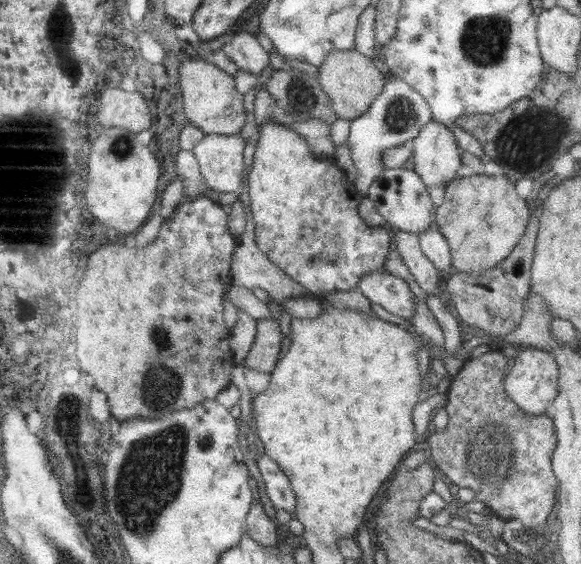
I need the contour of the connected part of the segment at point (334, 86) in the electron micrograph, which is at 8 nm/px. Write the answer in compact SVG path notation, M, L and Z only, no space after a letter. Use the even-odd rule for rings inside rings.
M355 48L352 50L331 50L317 67L317 79L322 90L330 97L331 107L338 119L355 120L366 113L372 101L384 88L383 75L372 63L370 58L360 54Z

